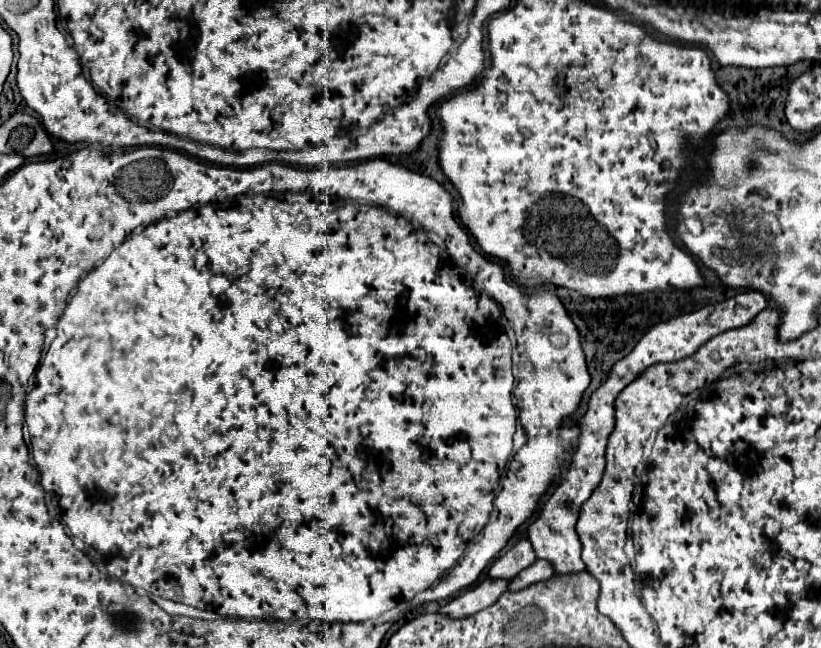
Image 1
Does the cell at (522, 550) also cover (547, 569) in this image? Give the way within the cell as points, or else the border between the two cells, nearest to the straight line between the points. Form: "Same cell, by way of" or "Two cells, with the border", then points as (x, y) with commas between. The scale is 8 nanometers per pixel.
Two cells, with the border (511, 580), (513, 580), (522, 570), (525, 570), (530, 564), (535, 563), (535, 561), (537, 561), (538, 558)

